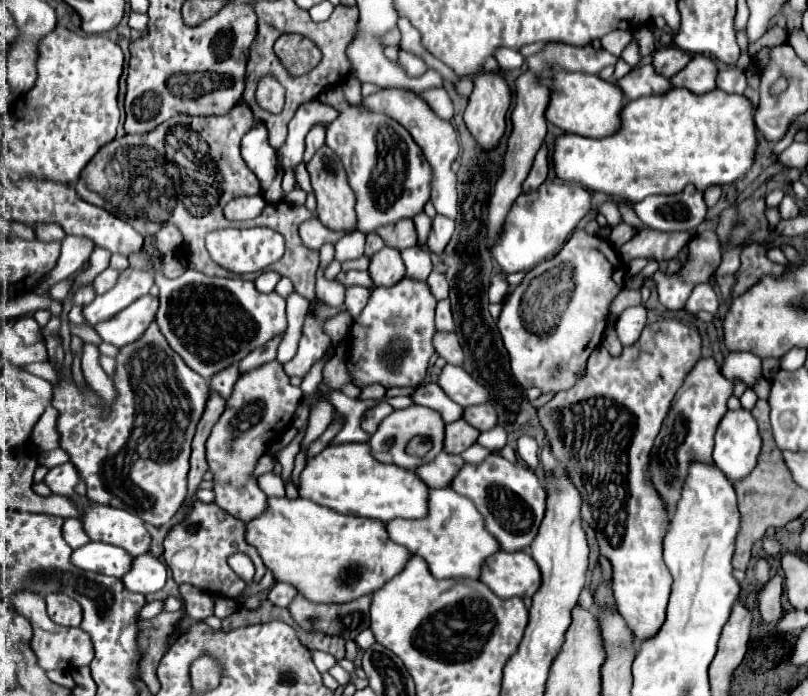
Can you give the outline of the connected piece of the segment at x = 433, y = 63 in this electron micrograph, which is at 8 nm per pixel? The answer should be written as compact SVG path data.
M399 18L399 30L401 30L401 48L403 48L403 50L409 50L411 54L421 56L421 58L427 62L427 66L439 70L441 76L445 76L445 78L455 78L453 72L451 72L447 66L439 64L437 58L433 58L433 56L419 44L419 42L421 42L421 34L411 26L411 22L409 22L407 18Z

